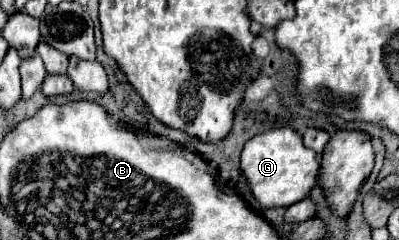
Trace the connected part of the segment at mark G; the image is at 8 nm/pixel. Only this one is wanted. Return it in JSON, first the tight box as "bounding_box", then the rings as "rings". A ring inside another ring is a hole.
{"bounding_box":[242,127,320,207],"rings":[[[290,127],[270,129],[252,137],[242,151],[242,173],[262,207],[290,207],[310,195],[318,181],[320,163],[312,149],[304,147],[302,135]]]}

